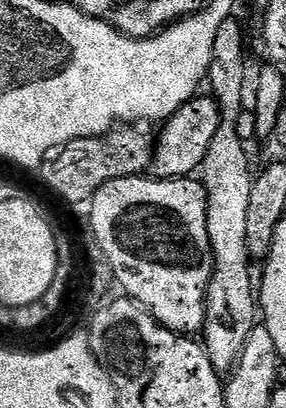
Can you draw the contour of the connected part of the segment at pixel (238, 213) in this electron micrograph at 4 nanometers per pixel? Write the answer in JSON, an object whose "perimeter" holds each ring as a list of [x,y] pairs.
{"perimeter":[[[237,18],[223,22],[215,38],[207,88],[221,108],[221,125],[215,130],[215,138],[211,138],[211,146],[207,146],[205,161],[199,169],[200,179],[209,195],[207,230],[213,251],[213,277],[205,295],[203,347],[215,371],[229,374],[236,369],[250,334],[259,324],[259,296],[255,291],[255,276],[253,280],[249,273],[251,259],[246,233],[247,206],[250,205],[255,172],[249,169],[249,152],[237,133],[241,103],[245,100],[245,32]]]}

